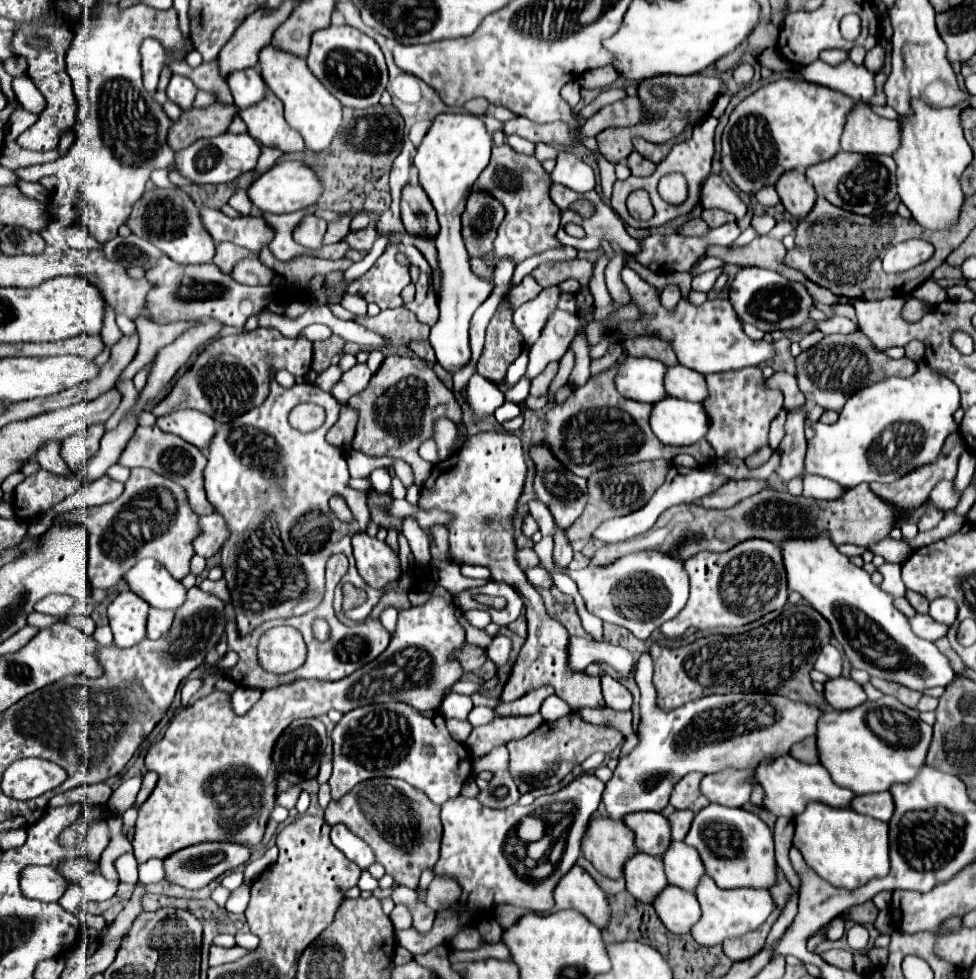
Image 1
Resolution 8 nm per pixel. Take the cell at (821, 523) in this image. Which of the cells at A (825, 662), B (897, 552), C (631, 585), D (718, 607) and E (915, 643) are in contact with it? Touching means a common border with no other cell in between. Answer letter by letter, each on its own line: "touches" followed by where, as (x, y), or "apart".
A: apart
B: touches (877, 540)
C: touches (636, 553)
D: touches (733, 546)
E: touches (812, 540)

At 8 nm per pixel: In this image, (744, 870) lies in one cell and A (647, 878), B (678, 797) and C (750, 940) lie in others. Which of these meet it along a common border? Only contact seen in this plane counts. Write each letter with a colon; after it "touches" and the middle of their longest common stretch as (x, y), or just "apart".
A: apart
B: touches (703, 808)
C: apart

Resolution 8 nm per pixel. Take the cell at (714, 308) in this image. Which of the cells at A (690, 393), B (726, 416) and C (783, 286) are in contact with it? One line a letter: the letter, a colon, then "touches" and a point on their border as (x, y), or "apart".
A: touches (692, 369)
B: touches (733, 369)
C: touches (734, 309)

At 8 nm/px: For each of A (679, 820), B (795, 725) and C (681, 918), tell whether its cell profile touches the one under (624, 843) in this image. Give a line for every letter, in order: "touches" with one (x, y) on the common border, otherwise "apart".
A: apart
B: touches (614, 820)
C: apart

